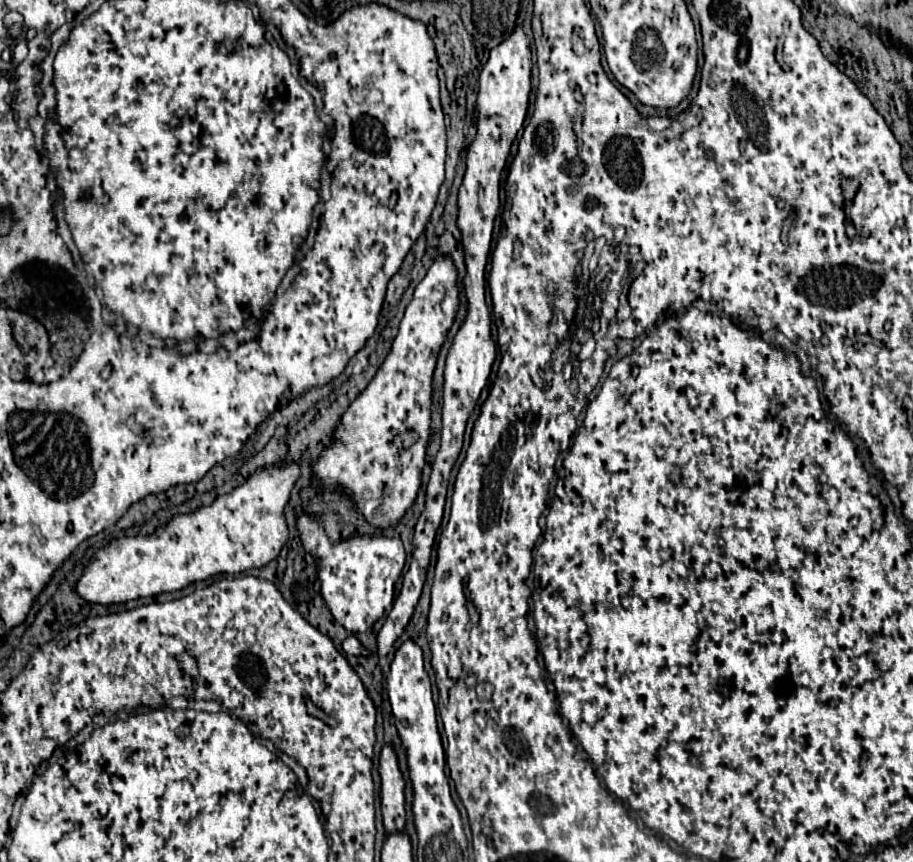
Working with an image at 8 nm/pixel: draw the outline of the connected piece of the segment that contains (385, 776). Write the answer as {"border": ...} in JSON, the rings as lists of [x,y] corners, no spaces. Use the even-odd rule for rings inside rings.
{"border":[[[388,743],[380,755],[380,797],[382,797],[382,817],[384,829],[388,833],[402,831],[406,821],[406,799],[404,799],[404,777],[398,765],[394,747]]]}

